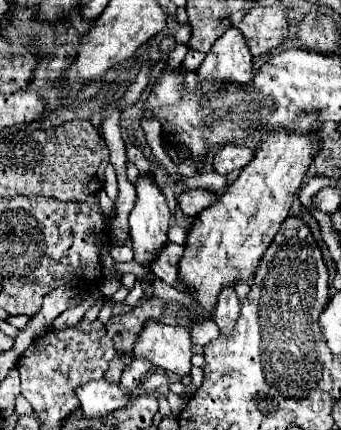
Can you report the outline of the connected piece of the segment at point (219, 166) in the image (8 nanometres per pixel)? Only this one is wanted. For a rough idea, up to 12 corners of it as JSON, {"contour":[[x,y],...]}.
{"contour":[[225,144],[213,156],[213,170],[229,174],[253,158],[253,150]]}

